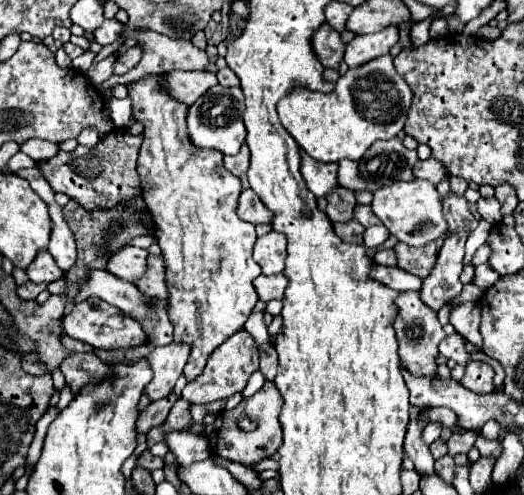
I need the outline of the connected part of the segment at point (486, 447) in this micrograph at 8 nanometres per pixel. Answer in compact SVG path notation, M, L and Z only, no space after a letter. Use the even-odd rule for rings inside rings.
M478 436L476 448L480 450L482 456L500 456L500 452L502 452L502 446L498 440L486 440L482 436Z

